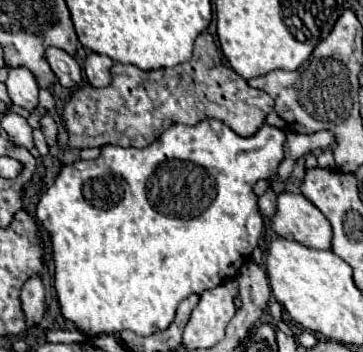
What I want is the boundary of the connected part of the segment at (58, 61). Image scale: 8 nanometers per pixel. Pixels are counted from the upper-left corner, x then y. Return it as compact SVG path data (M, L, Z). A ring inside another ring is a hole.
M47 47L45 59L63 87L75 89L81 85L81 69L79 69L77 61L67 51L63 51L59 47Z

